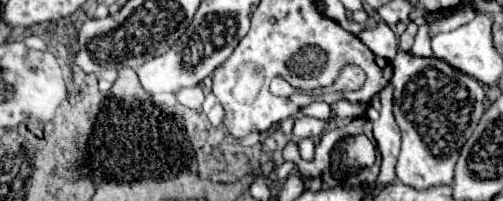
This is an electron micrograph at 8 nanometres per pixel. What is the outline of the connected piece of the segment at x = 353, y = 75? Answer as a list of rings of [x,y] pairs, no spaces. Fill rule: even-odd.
[[[350,63],[350,65],[344,65],[342,67],[338,79],[330,87],[324,87],[324,91],[330,91],[332,93],[332,91],[352,91],[352,89],[360,89],[362,83],[364,83],[364,79],[366,79],[364,71],[360,67],[356,67],[356,65]]]

